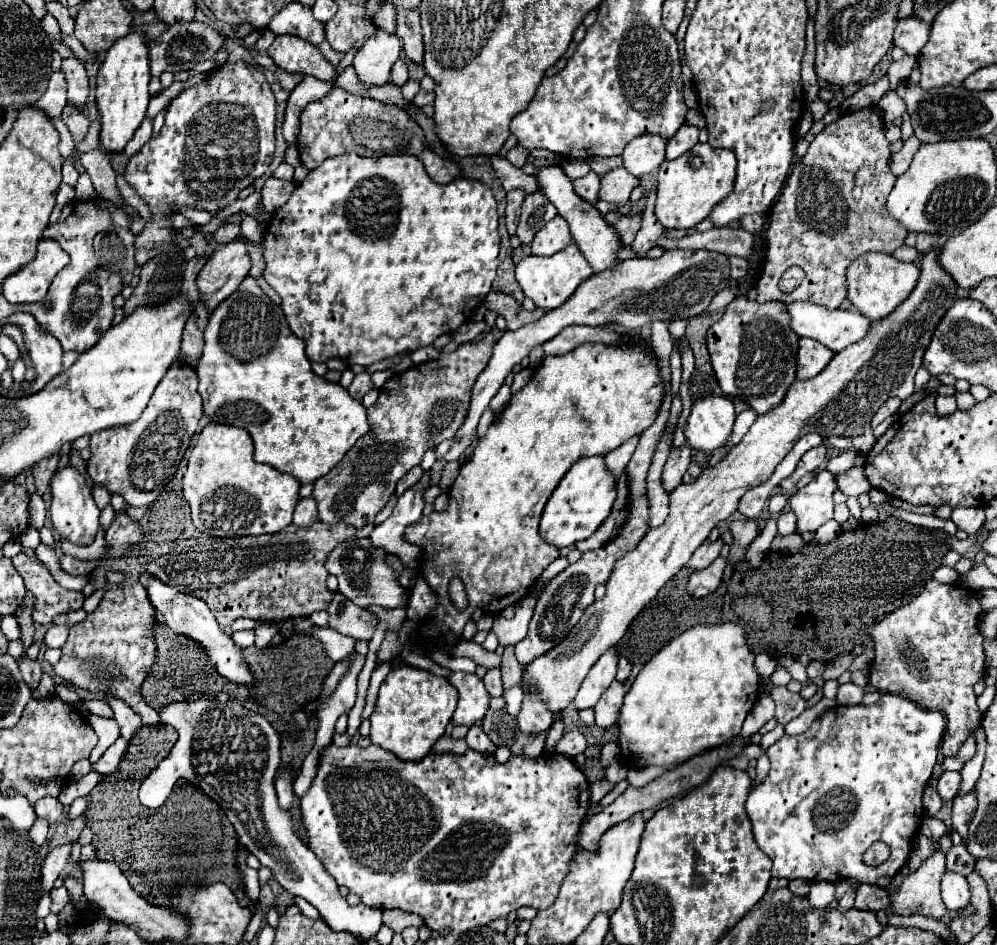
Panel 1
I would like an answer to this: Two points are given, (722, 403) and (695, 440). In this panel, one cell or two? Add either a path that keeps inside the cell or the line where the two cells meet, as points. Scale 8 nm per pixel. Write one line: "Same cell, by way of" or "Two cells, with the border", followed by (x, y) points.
Same cell, by way of (709, 417), (710, 437)

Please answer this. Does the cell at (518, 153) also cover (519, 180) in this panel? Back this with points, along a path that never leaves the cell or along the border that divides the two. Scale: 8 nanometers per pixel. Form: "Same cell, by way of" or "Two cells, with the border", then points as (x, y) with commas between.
Two cells, with the border (505, 158), (509, 160), (509, 162), (511, 162), (513, 166), (521, 167)

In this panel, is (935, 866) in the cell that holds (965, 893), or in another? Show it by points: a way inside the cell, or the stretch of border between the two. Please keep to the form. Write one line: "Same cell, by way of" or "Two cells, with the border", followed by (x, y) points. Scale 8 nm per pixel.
Two cells, with the border (947, 870), (943, 874), (943, 879), (941, 880), (941, 894), (944, 905), (947, 907), (947, 910), (949, 912)

